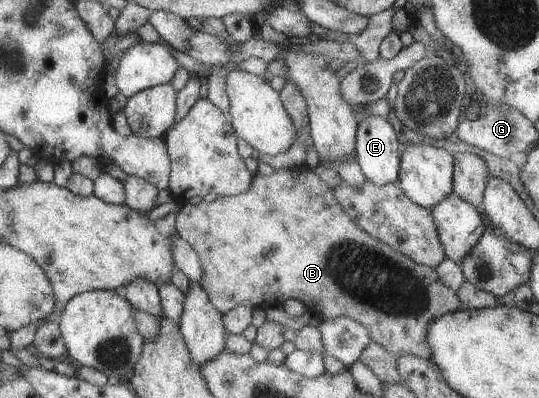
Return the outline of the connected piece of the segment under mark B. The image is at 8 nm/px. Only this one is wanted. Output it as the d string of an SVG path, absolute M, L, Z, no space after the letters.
M303 166L300 168L277 169L274 175L260 175L255 173L252 187L246 193L241 193L237 196L219 196L216 201L202 202L194 205L189 201L181 203L181 209L177 212L177 233L182 236L200 255L202 260L202 275L201 284L209 292L210 299L214 305L223 313L228 313L236 309L238 305L246 305L254 309L266 309L269 307L279 307L289 299L301 301L306 307L307 312L317 317L319 321L334 319L337 317L350 317L362 327L366 327L370 339L381 345L390 355L394 357L402 357L402 355L414 355L418 359L430 358L430 347L426 345L426 325L444 315L444 313L452 313L461 309L460 301L456 297L456 293L446 287L444 283L439 281L438 274L435 268L417 264L409 257L394 251L388 245L380 243L378 239L370 237L364 233L360 227L354 225L354 221L346 215L346 212L338 205L337 198L333 194L333 190L323 181L318 175L314 174L309 167Z

